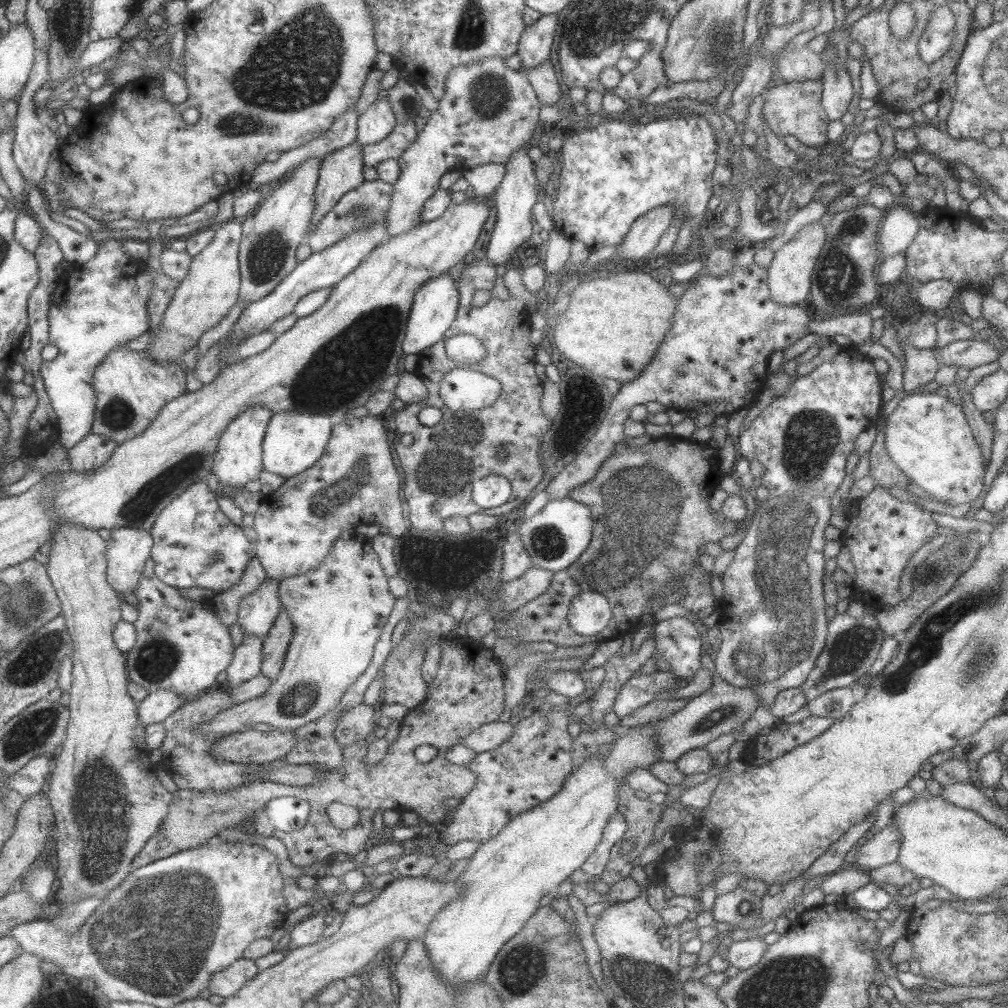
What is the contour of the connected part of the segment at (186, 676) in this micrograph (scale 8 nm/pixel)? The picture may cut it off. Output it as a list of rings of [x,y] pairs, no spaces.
[[[151,559],[147,564],[145,576],[142,578],[138,591],[134,592],[141,601],[140,615],[136,621],[139,641],[129,652],[129,671],[132,682],[146,687],[155,693],[164,689],[174,690],[182,697],[194,701],[204,694],[206,689],[215,690],[219,687],[218,676],[227,671],[235,661],[236,643],[230,627],[220,619],[218,611],[204,606],[204,603],[193,601],[182,594],[180,588],[166,584],[157,576],[157,562]]]

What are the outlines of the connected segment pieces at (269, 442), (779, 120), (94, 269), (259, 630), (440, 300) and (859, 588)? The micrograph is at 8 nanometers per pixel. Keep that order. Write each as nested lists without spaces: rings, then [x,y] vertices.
[[[276,413],[265,441],[265,469],[286,479],[298,477],[318,464],[334,437],[335,418],[326,414]]]
[[[823,81],[783,82],[778,86],[768,86],[762,94],[765,96],[765,102],[761,114],[764,115],[764,121],[779,140],[784,141],[790,135],[806,146],[817,147],[821,150],[828,144],[826,132],[831,120],[828,119],[821,104]]]
[[[117,237],[102,242],[98,256],[74,272],[76,282],[72,284],[72,278],[68,278],[68,280],[64,278],[52,300],[52,308],[50,308],[50,317],[52,317],[51,344],[57,346],[60,353],[53,361],[44,363],[43,374],[59,414],[58,425],[61,442],[68,449],[75,448],[89,434],[93,433],[99,400],[94,381],[102,363],[110,357],[110,353],[117,347],[128,345],[132,340],[151,331],[152,316],[150,316],[148,305],[152,299],[152,291],[154,291],[156,282],[148,274],[148,261],[132,258],[124,250],[123,244],[126,241],[127,239]]]
[[[267,575],[257,591],[242,599],[240,622],[246,636],[268,638],[283,612],[280,588],[281,581]]]
[[[448,272],[428,281],[422,290],[418,291],[416,297],[404,350],[405,354],[420,356],[428,348],[442,342],[458,320],[462,291],[460,291],[460,283],[456,281],[456,277]]]
[[[876,485],[866,498],[854,501],[846,513],[850,525],[841,531],[839,538],[841,544],[850,550],[855,566],[853,599],[863,600],[870,611],[902,602],[898,590],[904,568],[914,552],[936,536],[938,527],[933,518],[934,513],[897,500],[889,491]]]

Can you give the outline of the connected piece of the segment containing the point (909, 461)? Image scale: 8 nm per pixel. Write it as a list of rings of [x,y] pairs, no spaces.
[[[936,393],[906,394],[884,427],[885,446],[894,465],[924,490],[926,498],[951,506],[973,503],[983,491],[985,458],[963,409]]]

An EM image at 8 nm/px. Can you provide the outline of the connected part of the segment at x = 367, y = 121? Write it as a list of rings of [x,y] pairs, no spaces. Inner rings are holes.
[[[383,97],[360,117],[359,138],[364,146],[387,139],[398,126],[398,115],[392,102]]]

